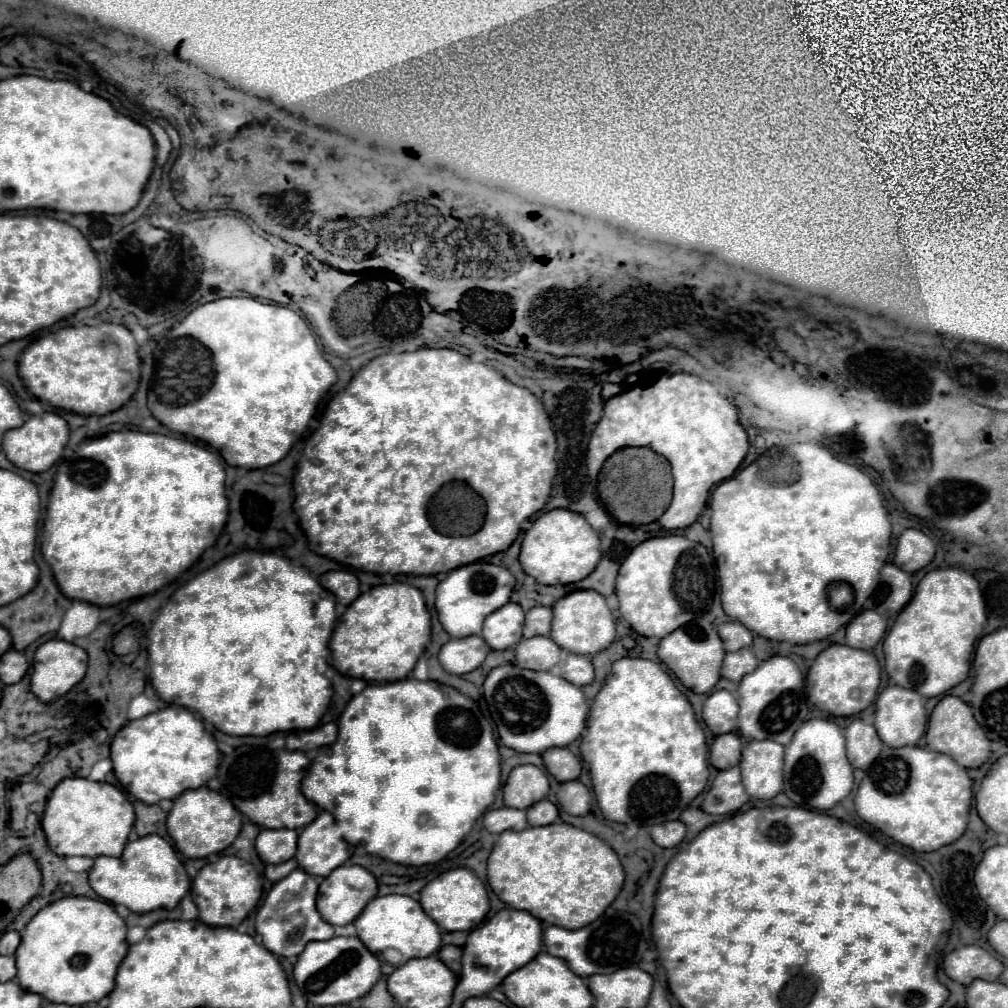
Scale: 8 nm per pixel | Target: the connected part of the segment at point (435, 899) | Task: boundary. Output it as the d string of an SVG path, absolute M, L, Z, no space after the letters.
M455 868L455 870L443 872L435 880L431 880L421 890L419 902L421 902L423 910L439 924L439 928L443 928L447 932L473 930L483 922L483 918L489 912L489 898L487 898L485 884L467 868Z

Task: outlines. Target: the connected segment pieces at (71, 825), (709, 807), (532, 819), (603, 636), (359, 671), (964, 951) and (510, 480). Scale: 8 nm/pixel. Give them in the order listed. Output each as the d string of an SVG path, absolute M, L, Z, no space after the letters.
M65 778L59 782L41 817L41 827L55 854L89 858L119 856L127 844L133 822L133 806L119 788L87 778Z
M733 766L733 768L721 770L717 774L711 790L703 798L701 808L709 814L723 816L723 814L737 812L747 800L749 800L749 796L741 784L739 766Z
M541 800L539 804L533 804L531 808L527 808L527 820L529 820L529 826L553 824L559 820L557 806L549 800Z
M575 590L553 606L553 630L549 634L563 650L593 656L605 650L615 640L615 620L601 594L595 590Z
M393 582L385 586L375 586L367 592L363 592L341 616L333 638L329 642L331 654L333 654L333 666L349 678L363 678L367 682L391 682L391 680L403 680L411 674L415 668L417 658L423 654L427 642L431 636L431 618L425 608L425 600L421 590L403 584Z
M963 946L943 958L943 970L955 982L967 986L975 978L997 980L1003 972L1003 964L979 946Z
M419 348L415 352L381 354L357 372L343 392L337 392L329 400L321 426L305 444L298 463L293 480L293 510L299 516L311 550L321 556L373 574L441 574L455 570L461 564L471 564L503 552L513 544L513 540L519 536L521 524L529 516L539 512L547 502L551 480L557 474L555 452L557 440L551 430L551 420L541 402L527 388L521 388L503 378L493 366L485 362L473 362L457 350L449 348Z

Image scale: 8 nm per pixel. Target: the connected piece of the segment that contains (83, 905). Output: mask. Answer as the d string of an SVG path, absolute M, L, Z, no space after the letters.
M65 896L61 900L55 900L45 908L41 908L21 932L21 944L15 952L17 982L23 990L35 992L47 998L49 1002L75 1004L75 1006L99 1002L115 986L117 968L129 948L125 934L127 934L125 922L117 916L113 906L105 900L93 900L83 896Z

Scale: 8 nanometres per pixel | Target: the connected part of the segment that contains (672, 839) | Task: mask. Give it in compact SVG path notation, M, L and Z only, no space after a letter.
M679 820L651 826L651 838L661 848L673 848L685 838L685 824Z

